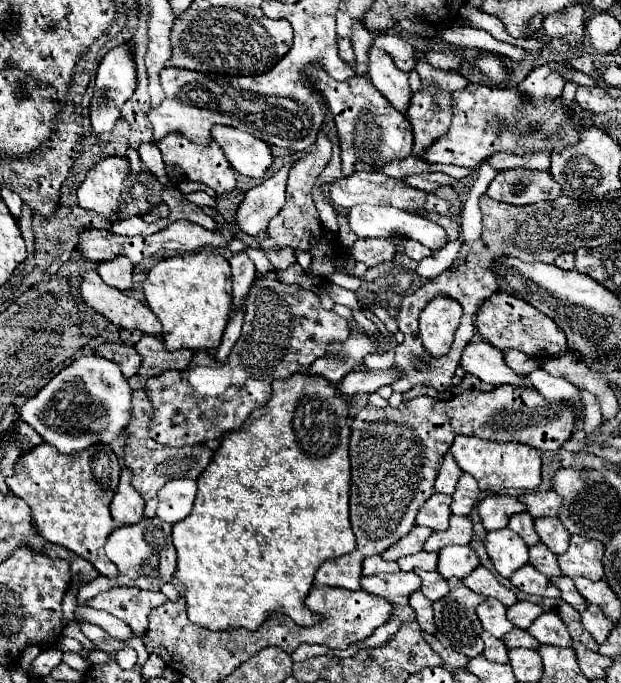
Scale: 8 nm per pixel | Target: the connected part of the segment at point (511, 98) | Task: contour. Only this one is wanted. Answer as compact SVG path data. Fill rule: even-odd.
M468 84L462 90L452 92L454 118L448 134L432 142L420 160L426 164L456 164L456 166L478 166L484 158L496 152L526 154L530 150L558 152L566 144L574 144L582 122L572 118L572 110L562 110L558 100L532 108L524 102L516 88Z

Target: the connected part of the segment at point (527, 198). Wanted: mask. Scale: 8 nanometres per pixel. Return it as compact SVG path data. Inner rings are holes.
M510 168L510 170L500 170L496 174L486 194L492 200L522 206L542 200L554 200L562 194L562 186L556 184L556 180L552 180L552 174L548 170Z

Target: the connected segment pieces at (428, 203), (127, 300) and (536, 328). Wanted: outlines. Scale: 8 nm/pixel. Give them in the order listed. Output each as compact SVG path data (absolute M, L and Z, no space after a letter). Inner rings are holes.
M354 172L352 176L338 178L328 186L328 198L334 206L340 206L344 210L348 210L356 204L376 204L376 206L394 206L394 208L408 210L408 212L416 212L418 208L432 210L432 212L444 212L444 214L448 212L448 202L446 200L440 200L432 194L410 188L402 180L390 178L386 174L380 174L380 172Z
M96 270L84 274L80 284L80 296L88 306L106 316L120 328L138 328L144 334L160 336L162 328L156 314L142 302L126 296L118 288L104 284Z
M494 292L490 298L482 302L476 314L476 328L486 342L490 342L494 348L502 352L520 350L532 358L548 358L568 350L566 336L552 318L544 316L540 310L532 308L528 302L504 292Z

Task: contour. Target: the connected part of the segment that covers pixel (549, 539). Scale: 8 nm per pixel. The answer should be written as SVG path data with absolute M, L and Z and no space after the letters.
M536 518L534 528L540 536L540 540L556 554L564 554L570 544L570 532L564 528L564 524L558 518Z

